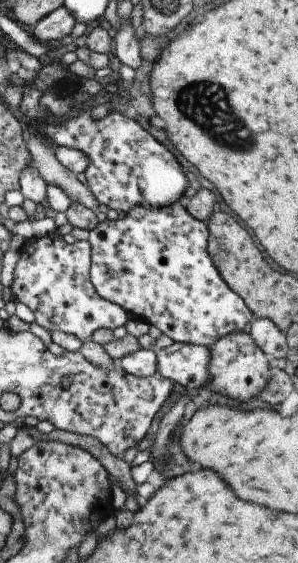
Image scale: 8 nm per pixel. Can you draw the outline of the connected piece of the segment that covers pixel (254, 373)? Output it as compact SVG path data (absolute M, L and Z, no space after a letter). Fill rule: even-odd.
M243 330L219 337L213 345L208 347L208 352L207 371L211 383L201 388L208 389L212 394L222 394L225 397L237 399L237 401L249 401L260 395L272 376L269 359L257 347L250 333L245 333Z

